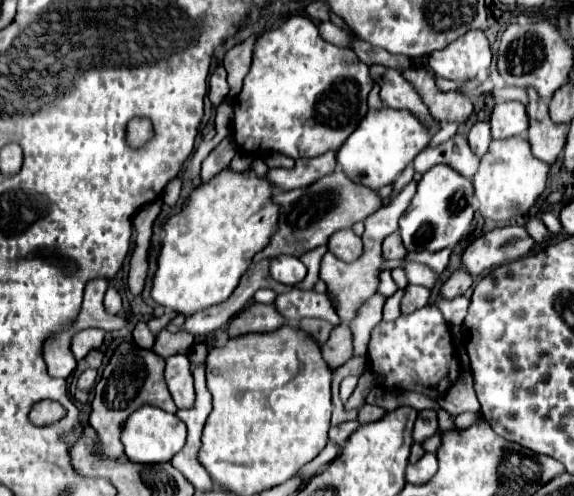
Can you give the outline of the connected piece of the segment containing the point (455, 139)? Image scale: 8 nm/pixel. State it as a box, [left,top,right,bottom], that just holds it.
[413,133,479,177]

